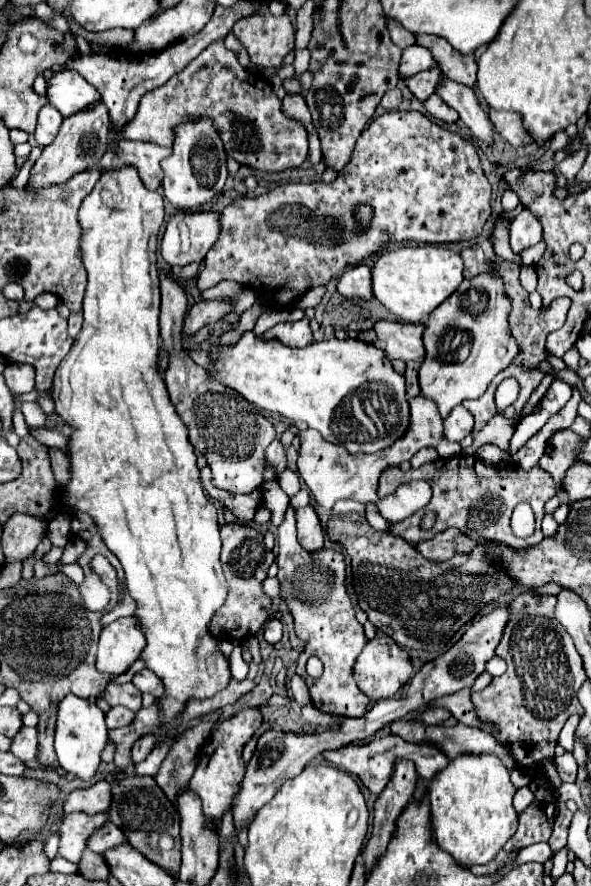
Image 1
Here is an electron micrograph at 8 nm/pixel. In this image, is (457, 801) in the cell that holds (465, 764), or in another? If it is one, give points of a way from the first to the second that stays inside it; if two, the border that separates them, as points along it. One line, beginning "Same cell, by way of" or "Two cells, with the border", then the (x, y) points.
Same cell, by way of (461, 782)

